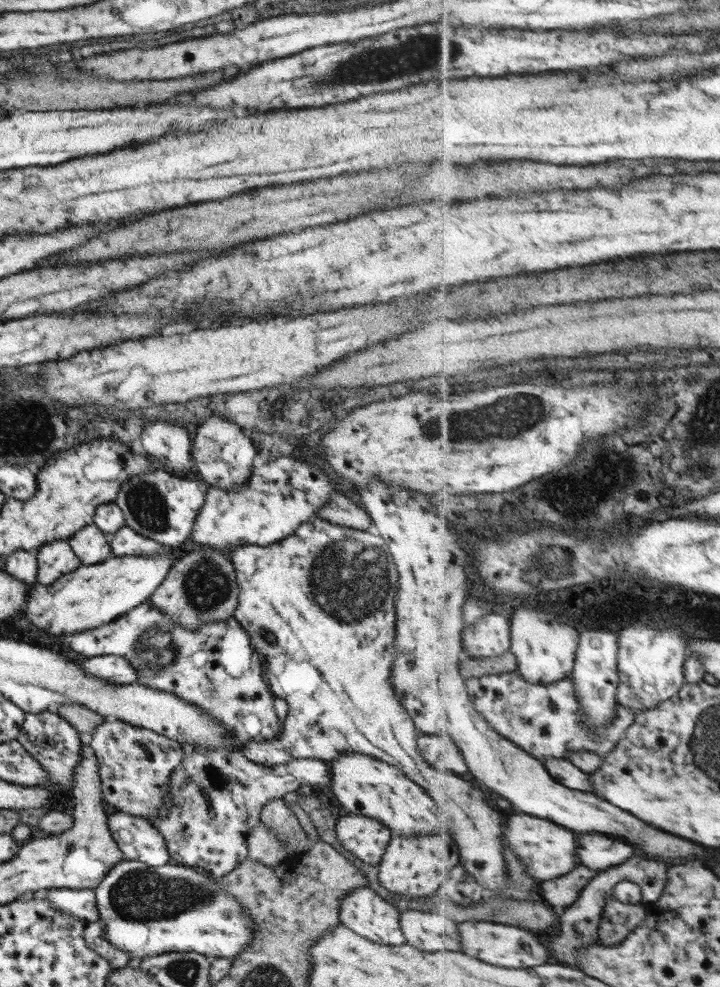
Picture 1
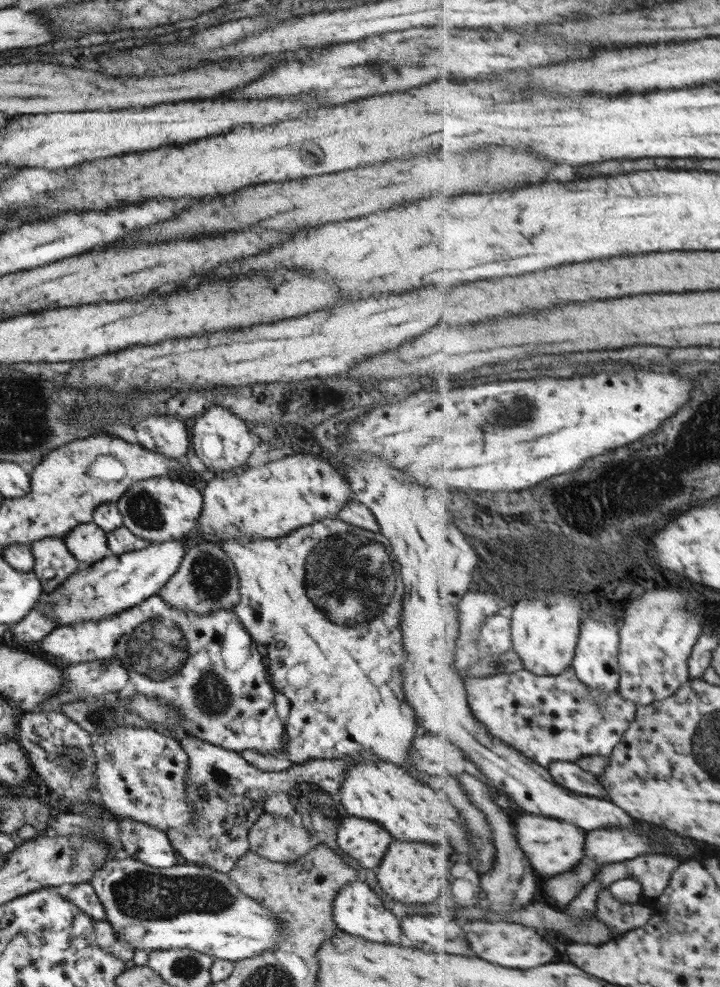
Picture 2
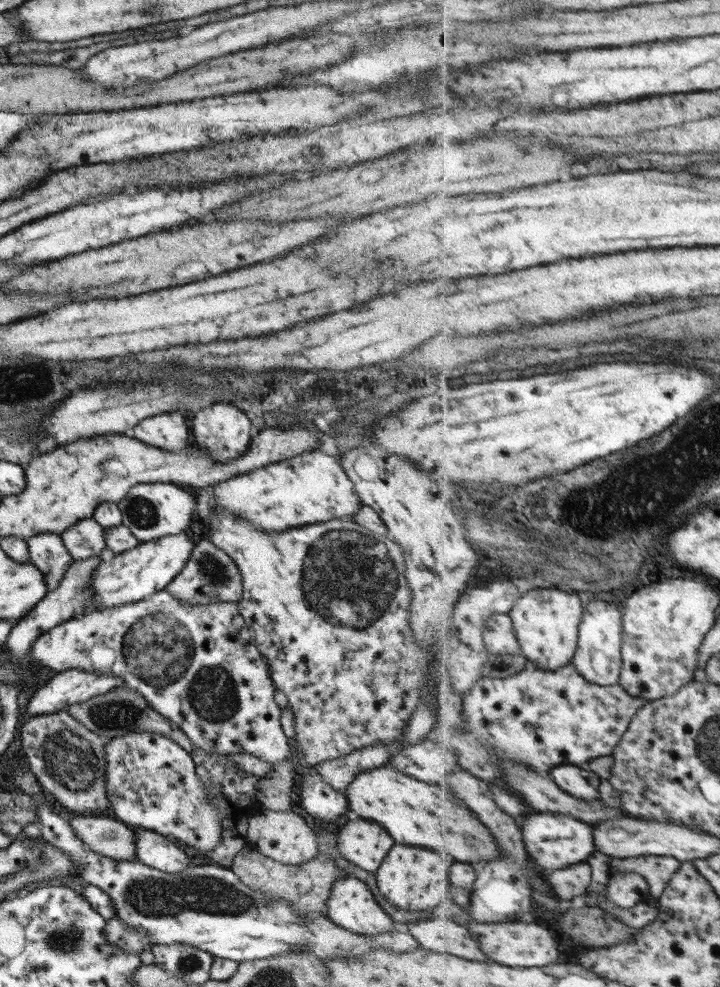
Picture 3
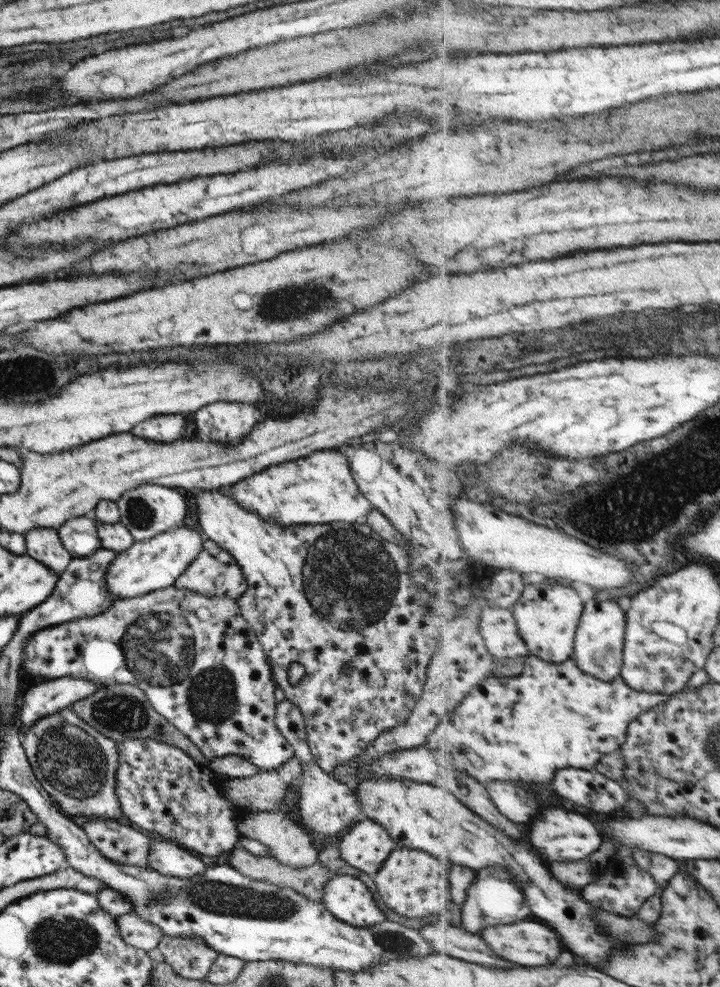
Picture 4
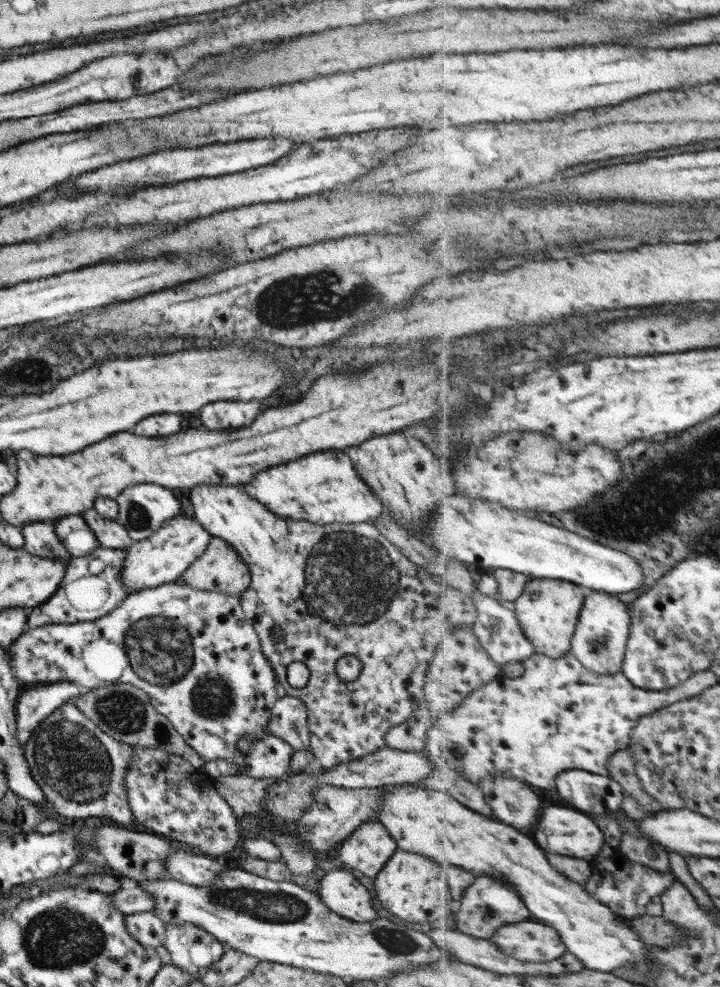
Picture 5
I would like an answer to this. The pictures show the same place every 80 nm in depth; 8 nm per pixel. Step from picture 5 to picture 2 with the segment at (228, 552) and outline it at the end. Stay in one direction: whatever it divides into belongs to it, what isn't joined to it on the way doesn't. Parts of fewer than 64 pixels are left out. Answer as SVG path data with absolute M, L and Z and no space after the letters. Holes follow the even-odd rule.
M204 540L197 546L188 546L177 570L157 591L159 598L181 612L209 614L214 610L232 610L238 603L238 576L231 559L217 543Z

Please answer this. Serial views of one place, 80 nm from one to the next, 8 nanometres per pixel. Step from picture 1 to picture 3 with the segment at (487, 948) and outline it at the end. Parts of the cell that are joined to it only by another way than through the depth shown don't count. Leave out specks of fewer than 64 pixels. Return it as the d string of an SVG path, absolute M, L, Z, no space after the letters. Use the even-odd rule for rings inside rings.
M507 922L507 924L471 924L468 930L475 934L479 944L483 946L483 952L493 958L499 964L505 966L547 966L557 962L559 958L559 948L551 932L539 924L523 924L523 922ZM507 948L507 950L505 950Z

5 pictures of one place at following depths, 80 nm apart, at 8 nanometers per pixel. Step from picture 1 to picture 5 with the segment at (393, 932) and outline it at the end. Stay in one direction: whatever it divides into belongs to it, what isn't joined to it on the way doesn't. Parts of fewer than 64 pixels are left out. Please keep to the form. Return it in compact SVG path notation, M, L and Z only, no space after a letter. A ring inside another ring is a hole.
M341 868L332 869L319 878L317 894L331 912L352 922L369 923L378 918L367 890Z

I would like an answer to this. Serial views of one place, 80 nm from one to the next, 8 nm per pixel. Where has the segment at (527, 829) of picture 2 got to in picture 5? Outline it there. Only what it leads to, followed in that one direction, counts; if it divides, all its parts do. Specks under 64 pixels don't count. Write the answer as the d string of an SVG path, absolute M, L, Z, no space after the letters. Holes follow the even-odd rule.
M553 805L545 808L541 816L543 818L539 820L539 826L537 826L537 832L535 832L535 840L547 852L557 852L557 854L575 856L575 858L587 858L587 856L595 856L595 854L601 852L601 848L605 844L605 834L583 812L571 810L569 805Z

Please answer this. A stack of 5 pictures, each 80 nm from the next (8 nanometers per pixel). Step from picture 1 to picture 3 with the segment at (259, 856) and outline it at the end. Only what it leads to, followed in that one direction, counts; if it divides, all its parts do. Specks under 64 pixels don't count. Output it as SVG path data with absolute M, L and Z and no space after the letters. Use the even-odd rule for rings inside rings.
M262 810L252 815L246 826L246 842L248 847L263 854L266 858L286 865L309 862L317 852L316 834L298 813L291 810Z

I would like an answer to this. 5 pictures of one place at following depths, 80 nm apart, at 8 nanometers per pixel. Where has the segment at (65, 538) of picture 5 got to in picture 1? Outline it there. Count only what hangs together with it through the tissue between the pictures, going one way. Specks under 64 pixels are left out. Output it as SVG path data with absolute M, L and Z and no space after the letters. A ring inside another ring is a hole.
M93 524L85 526L67 539L67 544L79 559L81 565L91 565L113 556L108 537Z

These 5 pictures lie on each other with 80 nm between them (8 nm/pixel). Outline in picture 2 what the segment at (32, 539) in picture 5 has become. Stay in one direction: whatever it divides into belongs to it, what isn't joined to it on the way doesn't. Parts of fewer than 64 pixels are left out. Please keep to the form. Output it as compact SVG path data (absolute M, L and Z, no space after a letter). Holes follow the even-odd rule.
M48 536L32 542L29 547L34 558L33 573L42 590L47 593L80 568L61 537Z

